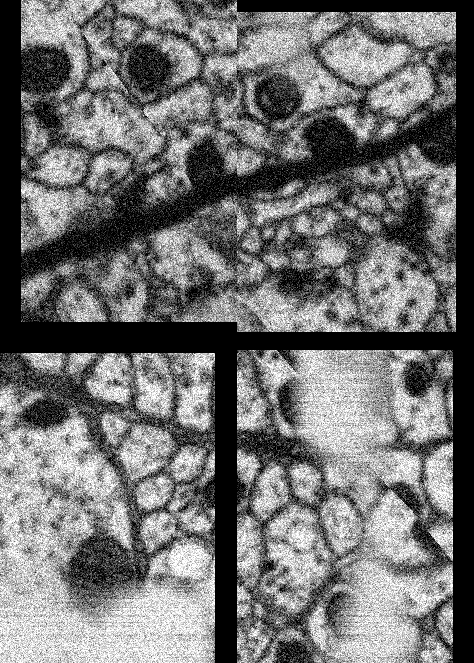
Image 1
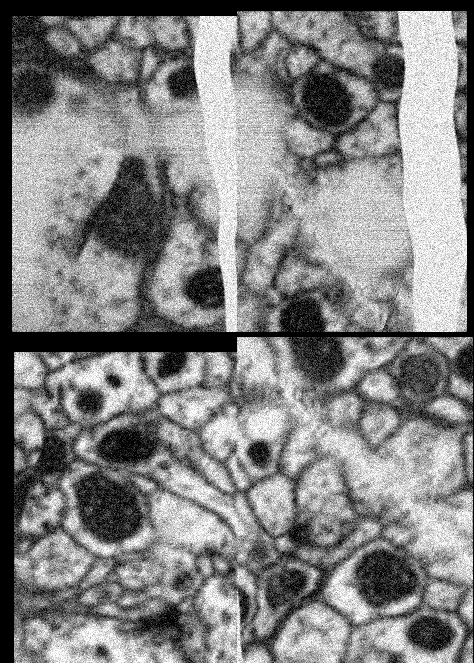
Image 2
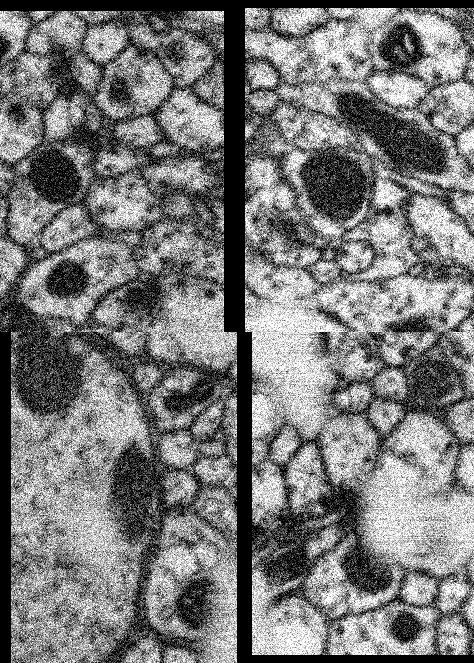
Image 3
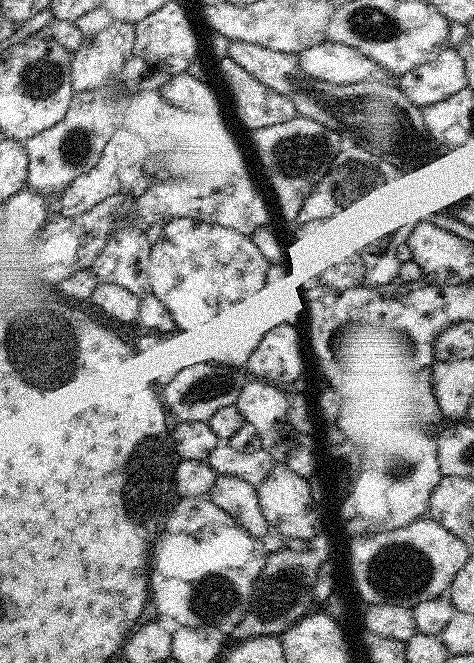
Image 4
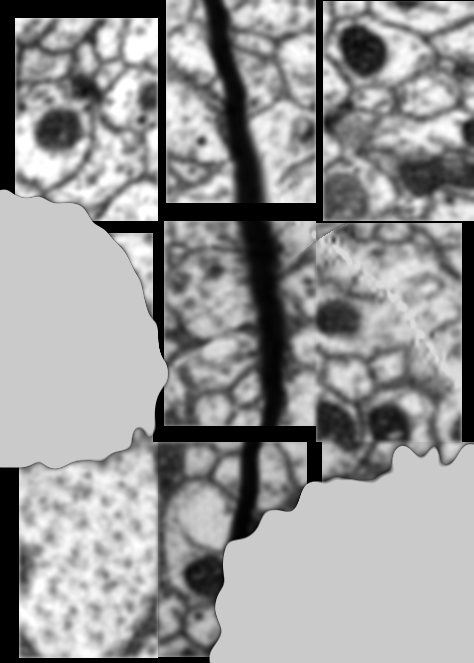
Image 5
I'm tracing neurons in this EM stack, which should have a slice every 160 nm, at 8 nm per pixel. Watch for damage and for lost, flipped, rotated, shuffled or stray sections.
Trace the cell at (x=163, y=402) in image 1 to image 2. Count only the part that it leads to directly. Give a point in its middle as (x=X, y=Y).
(x=170, y=34)

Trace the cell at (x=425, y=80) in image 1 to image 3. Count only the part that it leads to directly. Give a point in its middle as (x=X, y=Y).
(x=400, y=90)

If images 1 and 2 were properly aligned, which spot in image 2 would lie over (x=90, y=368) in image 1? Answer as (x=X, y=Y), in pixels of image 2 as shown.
(x=107, y=64)

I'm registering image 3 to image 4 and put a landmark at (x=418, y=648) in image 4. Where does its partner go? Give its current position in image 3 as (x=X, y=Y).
(x=441, y=607)

